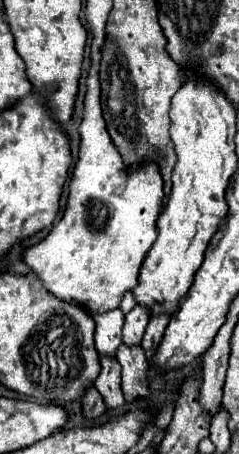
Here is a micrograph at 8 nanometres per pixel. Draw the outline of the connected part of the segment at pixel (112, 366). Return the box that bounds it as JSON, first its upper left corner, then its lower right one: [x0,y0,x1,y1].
[94,356,124,410]

